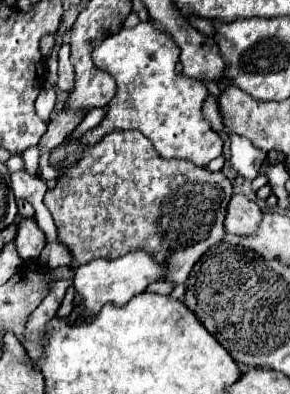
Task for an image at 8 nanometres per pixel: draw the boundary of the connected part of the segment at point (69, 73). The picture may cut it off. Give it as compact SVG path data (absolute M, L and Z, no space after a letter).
M65 43L59 51L59 81L57 87L63 91L71 91L75 87L75 69L69 61L69 45Z

